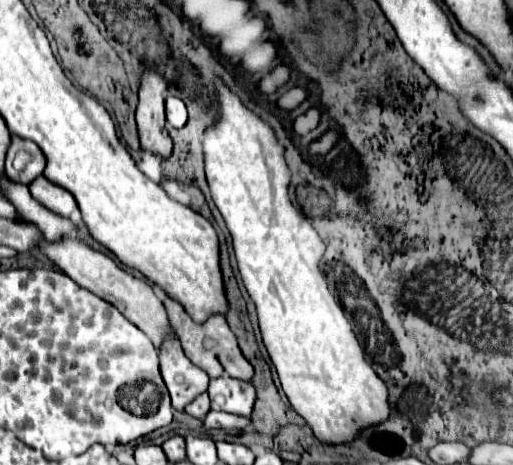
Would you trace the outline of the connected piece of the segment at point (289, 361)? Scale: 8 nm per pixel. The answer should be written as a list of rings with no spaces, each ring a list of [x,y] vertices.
[[[215,79],[215,85],[217,85],[217,105],[219,105],[219,115],[215,121],[211,121],[207,133],[205,133],[205,139],[203,139],[203,145],[205,145],[205,175],[207,175],[207,181],[209,181],[209,189],[211,189],[211,195],[213,195],[213,201],[217,205],[217,209],[221,211],[225,223],[227,223],[227,229],[233,237],[233,249],[235,249],[235,255],[237,255],[237,263],[239,263],[239,271],[241,271],[241,277],[243,277],[243,285],[247,287],[251,299],[255,301],[257,305],[257,315],[259,315],[259,327],[261,327],[261,335],[263,335],[263,343],[269,351],[269,357],[277,369],[277,375],[279,375],[279,381],[281,381],[281,387],[291,403],[291,407],[305,419],[305,423],[311,427],[311,431],[315,433],[315,437],[325,443],[325,445],[341,445],[341,443],[353,443],[353,439],[357,439],[357,435],[367,429],[367,427],[373,427],[373,425],[379,425],[383,421],[389,419],[389,391],[387,391],[387,385],[379,379],[379,375],[371,369],[371,365],[365,361],[365,355],[363,355],[363,349],[353,333],[353,327],[349,323],[349,319],[345,317],[345,311],[343,307],[339,305],[339,301],[333,297],[333,293],[329,291],[329,285],[327,285],[327,279],[325,279],[325,273],[321,269],[321,257],[325,253],[325,243],[321,241],[321,237],[317,235],[317,231],[311,227],[309,219],[303,217],[301,209],[297,205],[291,203],[289,199],[289,167],[285,165],[285,157],[283,157],[283,147],[279,147],[277,139],[275,139],[275,133],[273,129],[261,119],[257,117],[253,111],[249,111],[235,93],[231,93],[221,79]]]

